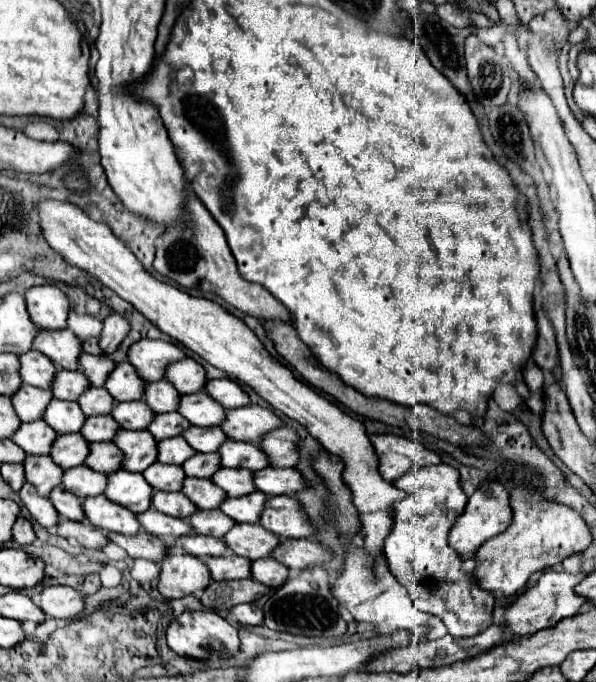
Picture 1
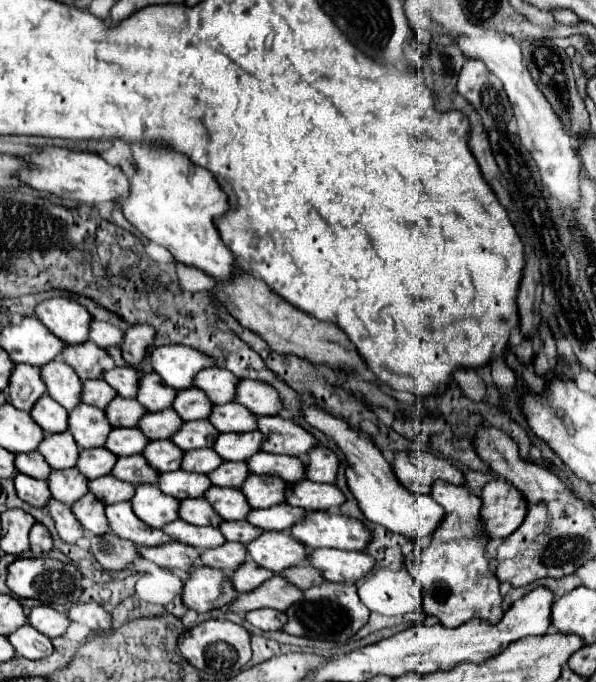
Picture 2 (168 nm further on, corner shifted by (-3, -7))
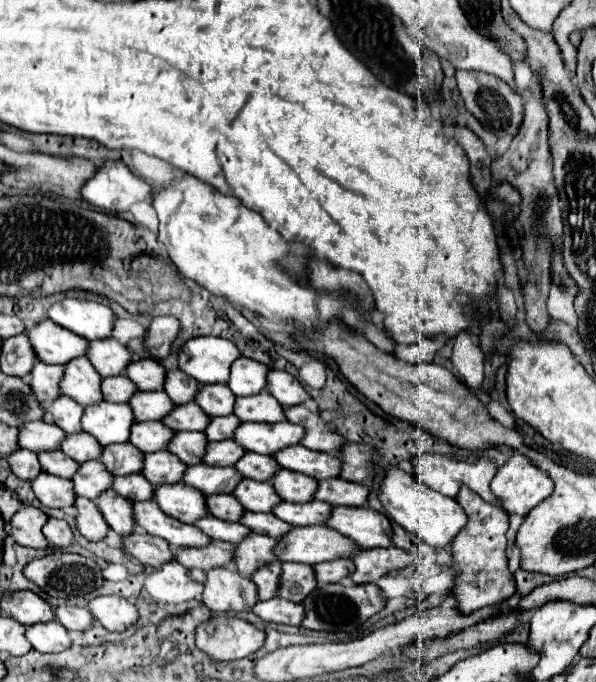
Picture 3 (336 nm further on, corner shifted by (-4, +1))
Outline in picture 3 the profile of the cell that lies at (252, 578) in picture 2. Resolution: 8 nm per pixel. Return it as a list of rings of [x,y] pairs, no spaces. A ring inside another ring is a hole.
[[[273,560],[259,570],[253,572],[251,580],[257,586],[257,598],[259,600],[269,600],[277,594],[277,584],[279,584],[279,574],[281,574],[281,562]]]

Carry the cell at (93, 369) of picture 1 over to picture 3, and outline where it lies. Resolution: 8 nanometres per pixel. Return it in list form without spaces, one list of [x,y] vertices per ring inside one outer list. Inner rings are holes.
[[[143,358],[143,360],[131,362],[125,368],[125,376],[139,390],[163,390],[165,368],[157,360],[153,360],[153,358]]]

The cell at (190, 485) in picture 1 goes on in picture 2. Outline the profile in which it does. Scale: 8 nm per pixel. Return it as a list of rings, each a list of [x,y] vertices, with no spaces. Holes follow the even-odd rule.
[[[212,486],[206,492],[206,498],[214,506],[214,510],[224,518],[224,520],[244,520],[246,514],[252,510],[248,504],[246,496],[238,488],[220,488]]]

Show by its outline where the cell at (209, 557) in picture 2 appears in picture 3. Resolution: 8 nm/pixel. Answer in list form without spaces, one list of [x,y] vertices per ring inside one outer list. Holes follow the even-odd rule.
[[[251,532],[245,540],[235,544],[235,554],[233,554],[233,564],[241,576],[251,576],[259,566],[275,560],[273,556],[273,544],[275,540],[263,534]]]

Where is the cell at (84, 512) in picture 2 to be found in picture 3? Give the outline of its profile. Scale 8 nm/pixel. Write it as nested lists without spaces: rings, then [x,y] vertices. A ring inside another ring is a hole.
[[[111,488],[101,492],[101,496],[95,500],[99,512],[103,514],[105,522],[111,530],[115,530],[119,536],[127,536],[133,530],[133,508],[131,502],[121,498]]]

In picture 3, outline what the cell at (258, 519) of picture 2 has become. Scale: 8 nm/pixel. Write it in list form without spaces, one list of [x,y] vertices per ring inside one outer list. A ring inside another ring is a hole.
[[[279,502],[271,510],[277,518],[289,522],[291,526],[313,526],[313,524],[325,524],[329,518],[331,506],[325,502],[305,502],[305,504],[295,504],[295,502]]]

